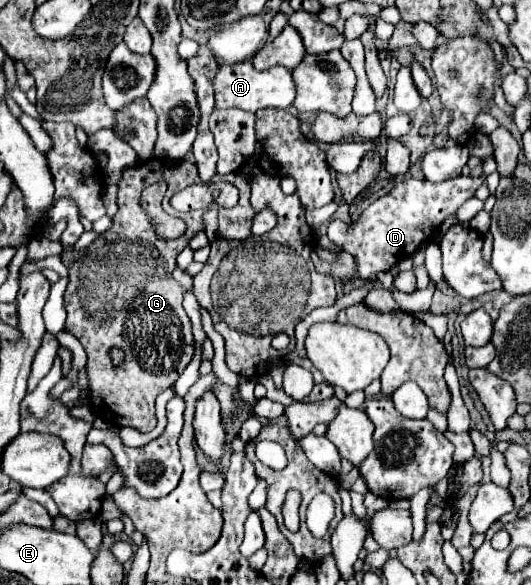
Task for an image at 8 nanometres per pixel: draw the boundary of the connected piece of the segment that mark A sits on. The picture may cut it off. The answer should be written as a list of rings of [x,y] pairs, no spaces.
[[[245,60],[241,64],[219,66],[213,86],[215,86],[215,108],[219,110],[221,108],[241,108],[247,112],[255,112],[261,108],[289,108],[295,98],[291,70],[277,66],[277,68],[257,72],[251,60]]]

